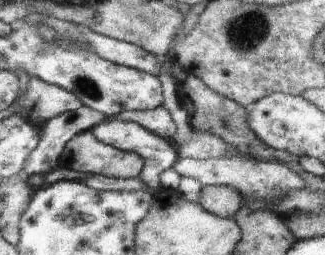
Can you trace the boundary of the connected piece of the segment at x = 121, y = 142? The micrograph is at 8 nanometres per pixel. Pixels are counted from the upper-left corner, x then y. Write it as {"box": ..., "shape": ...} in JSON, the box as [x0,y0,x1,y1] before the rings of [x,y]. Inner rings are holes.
{"box":[90,120,180,193],"shape":[[[105,120],[105,122],[101,122],[99,126],[95,126],[95,128],[90,131],[93,132],[93,136],[95,136],[99,142],[103,142],[103,144],[114,146],[119,150],[135,152],[135,154],[141,156],[144,166],[141,174],[139,174],[139,180],[143,180],[143,184],[147,186],[149,193],[154,192],[154,188],[156,187],[155,178],[157,178],[161,172],[171,168],[175,162],[177,162],[177,159],[180,158],[177,147],[173,144],[171,138],[166,139],[161,137],[131,121],[119,122],[119,120]]]}

